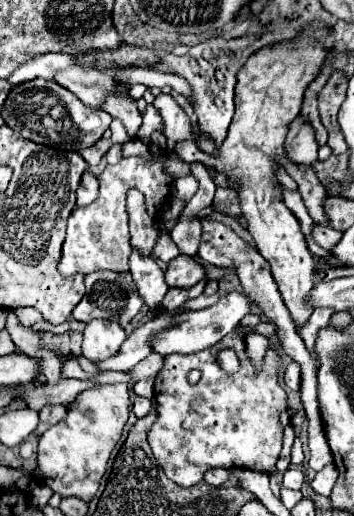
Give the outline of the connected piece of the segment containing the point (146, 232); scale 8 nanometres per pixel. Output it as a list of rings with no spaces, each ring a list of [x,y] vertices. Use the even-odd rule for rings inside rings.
[[[131,191],[127,195],[127,209],[129,209],[129,229],[131,229],[131,247],[139,251],[141,257],[151,255],[151,249],[159,235],[163,233],[161,225],[147,215],[143,205],[143,195],[139,191]]]

